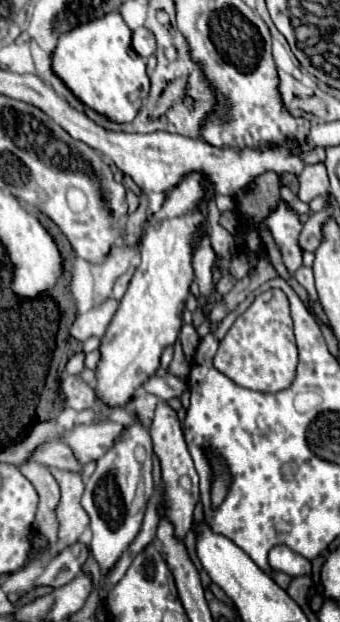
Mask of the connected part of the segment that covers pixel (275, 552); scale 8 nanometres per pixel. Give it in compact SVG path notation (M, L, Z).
M284 544L274 546L270 550L270 554L268 554L268 560L270 560L274 570L284 572L288 576L302 576L302 574L310 574L312 572L310 560L304 558L302 554L286 548Z

